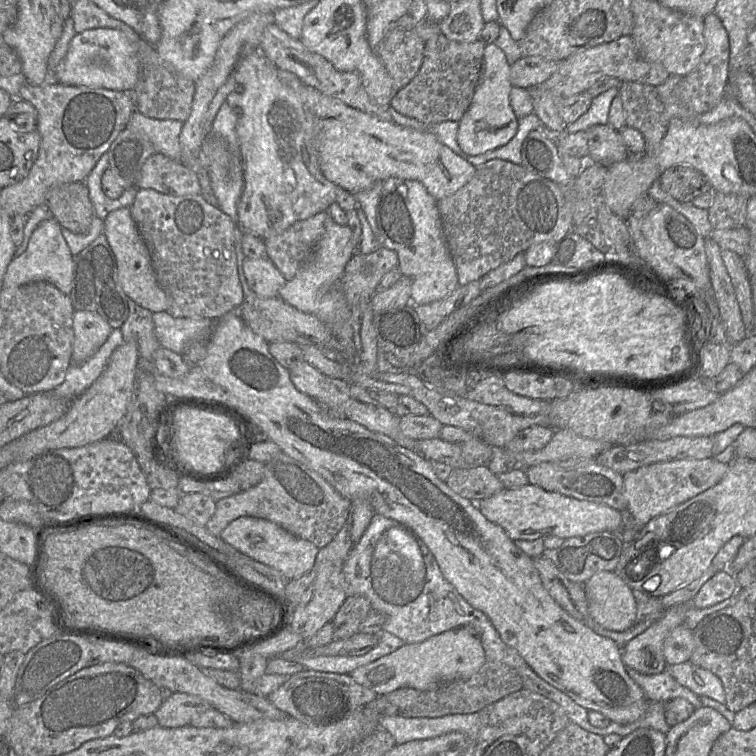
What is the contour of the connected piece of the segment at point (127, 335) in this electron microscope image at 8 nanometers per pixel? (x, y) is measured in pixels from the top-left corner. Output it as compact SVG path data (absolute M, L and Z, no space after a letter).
M127 297L129 315L120 327L124 342L135 341L139 354L153 361L156 350L161 346L154 332L153 312L138 305Z

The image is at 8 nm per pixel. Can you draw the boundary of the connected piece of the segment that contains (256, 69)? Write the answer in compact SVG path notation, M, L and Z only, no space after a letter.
M256 50L249 55L242 57L239 60L235 68L234 78L234 88L228 94L225 102L231 107L237 117L236 133L242 158L244 187L237 204L236 225L238 225L242 229L242 232L252 234L261 239L266 239L268 237L282 233L284 230L289 228L297 221L308 219L317 213L326 211L328 207L333 203L339 204L339 206L344 211L356 209L358 207L358 202L355 199L355 196L335 185L334 183L326 179L325 176L322 174L319 165L318 152L315 147L314 115L302 103L294 90L281 81L281 79L279 78L279 69L276 67L276 65L273 64L260 50Z

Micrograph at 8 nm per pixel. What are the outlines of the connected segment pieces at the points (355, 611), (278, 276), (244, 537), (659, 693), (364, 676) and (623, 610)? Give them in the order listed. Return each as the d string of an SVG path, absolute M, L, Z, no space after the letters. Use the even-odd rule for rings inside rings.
M358 595L347 596L335 616L330 621L333 624L333 640L346 639L356 632L360 623L372 610L369 601Z
M244 258L243 271L249 288L259 298L278 296L285 278L269 258Z
M241 516L233 520L219 537L255 561L280 571L288 579L301 577L310 571L319 551L312 542L292 534L277 523L252 516Z
M626 667L630 678L642 689L648 701L667 702L674 698L689 701L695 709L703 707L700 696L679 684L667 671L645 675Z
M457 627L429 637L418 643L404 643L395 651L353 670L349 675L378 696L402 687L431 690L441 683L467 678L475 674L486 662L481 640L468 627Z
M614 572L592 575L584 584L590 616L603 628L624 631L635 621L637 605L632 589Z

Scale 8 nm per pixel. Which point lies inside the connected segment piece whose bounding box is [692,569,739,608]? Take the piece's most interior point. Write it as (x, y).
(722, 585)

